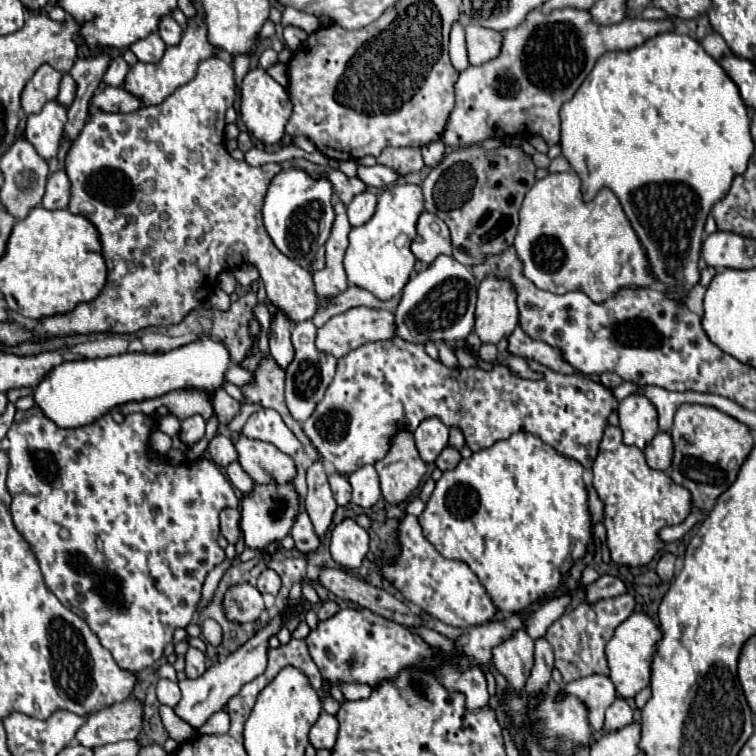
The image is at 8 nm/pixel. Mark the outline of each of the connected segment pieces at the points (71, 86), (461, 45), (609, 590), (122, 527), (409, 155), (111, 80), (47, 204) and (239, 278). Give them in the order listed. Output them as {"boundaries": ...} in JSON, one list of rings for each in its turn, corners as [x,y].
{"boundaries":[[[[65,73],[63,75],[63,79],[61,79],[61,87],[59,87],[59,95],[57,95],[57,103],[61,103],[63,107],[69,107],[71,105],[71,101],[75,99],[75,81],[73,81],[73,77],[69,75],[69,73]]],[[[459,21],[453,23],[451,27],[451,39],[449,39],[449,55],[451,55],[451,63],[457,71],[463,71],[469,67],[467,61],[467,49],[465,49],[465,31],[463,25]]],[[[601,575],[595,583],[585,587],[585,601],[595,603],[595,601],[605,599],[605,597],[617,597],[617,595],[621,595],[625,591],[627,591],[627,587],[623,583],[623,589],[621,589],[621,579],[619,577]]],[[[35,405],[29,411],[17,411],[17,419],[13,421],[11,429],[7,431],[1,447],[7,451],[11,465],[7,473],[7,491],[11,495],[11,517],[15,523],[15,529],[21,533],[21,537],[31,545],[33,555],[39,561],[43,579],[47,589],[73,613],[77,613],[89,629],[99,637],[101,645],[111,651],[113,659],[119,667],[127,671],[141,671],[145,667],[151,667],[163,657],[165,647],[173,641],[173,633],[179,627],[187,627],[197,611],[197,603],[201,597],[201,587],[207,577],[207,573],[225,561],[223,549],[217,545],[219,537],[219,513],[225,507],[239,507],[239,499],[233,491],[233,485],[223,477],[219,467],[211,463],[207,457],[199,457],[195,463],[181,463],[171,465],[169,461],[155,459],[149,453],[149,435],[153,421],[147,419],[145,413],[131,413],[125,415],[123,423],[115,423],[113,417],[107,413],[99,421],[93,421],[91,425],[83,425],[79,429],[59,429],[49,417],[43,417],[43,411]]],[[[387,147],[377,157],[377,163],[393,169],[399,175],[421,171],[423,157],[417,147]]],[[[115,57],[115,59],[111,59],[111,63],[107,67],[107,73],[103,75],[103,81],[111,87],[121,87],[125,83],[127,73],[129,73],[129,65],[125,63],[125,59]]],[[[57,171],[47,179],[43,207],[45,209],[67,209],[69,203],[69,179],[65,171]]],[[[240,265],[233,270],[233,274],[238,284],[243,287],[249,287],[259,279],[259,271],[253,265]]]]}

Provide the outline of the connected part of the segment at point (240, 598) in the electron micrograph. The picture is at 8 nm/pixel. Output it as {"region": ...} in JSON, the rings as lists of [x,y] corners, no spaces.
{"region":[[[249,583],[235,585],[225,595],[225,611],[227,611],[227,619],[231,621],[237,621],[237,623],[257,621],[263,609],[265,605],[263,605],[261,593],[257,591],[257,587]]]}

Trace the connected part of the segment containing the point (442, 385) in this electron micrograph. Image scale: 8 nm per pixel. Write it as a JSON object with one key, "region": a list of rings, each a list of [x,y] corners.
{"region":[[[393,337],[391,341],[373,341],[357,347],[355,351],[339,359],[337,373],[315,413],[303,423],[303,431],[321,453],[321,457],[329,461],[341,475],[351,475],[355,469],[363,465],[373,465],[383,459],[399,425],[415,431],[415,427],[427,417],[439,417],[447,427],[459,427],[471,451],[491,447],[495,441],[507,439],[517,431],[529,431],[555,447],[561,455],[575,459],[585,469],[589,469],[597,455],[607,417],[619,405],[617,399],[607,387],[591,381],[581,373],[561,375],[535,361],[529,361],[529,367],[539,369],[543,373],[543,379],[519,379],[499,363],[495,363],[491,371],[479,367],[469,369],[467,373],[461,369],[451,371],[441,361],[431,359],[425,353],[423,345],[415,345],[399,337]]]}

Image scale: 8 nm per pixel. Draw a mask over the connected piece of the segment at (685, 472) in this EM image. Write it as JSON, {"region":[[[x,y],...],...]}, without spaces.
{"region":[[[685,403],[677,409],[671,439],[675,455],[669,475],[677,485],[689,489],[693,507],[701,509],[703,513],[709,513],[715,499],[729,489],[755,445],[755,437],[745,423],[715,407],[697,403]]]}

